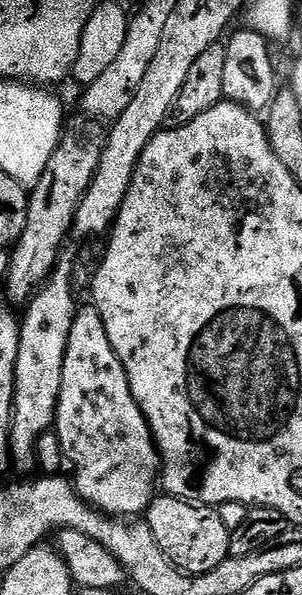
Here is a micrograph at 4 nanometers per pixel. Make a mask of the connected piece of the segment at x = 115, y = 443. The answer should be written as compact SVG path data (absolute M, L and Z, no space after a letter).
M94 306L80 307L75 313L69 346L65 350L65 366L61 370L61 394L53 431L59 440L64 461L69 468L71 464L75 471L75 490L86 504L92 504L109 516L120 518L139 518L146 513L157 495L155 439L151 437L151 427L147 425L145 414L141 414L141 408L129 390L125 366L121 366L109 343L109 334L105 334L105 322L101 322L101 314L97 314Z

